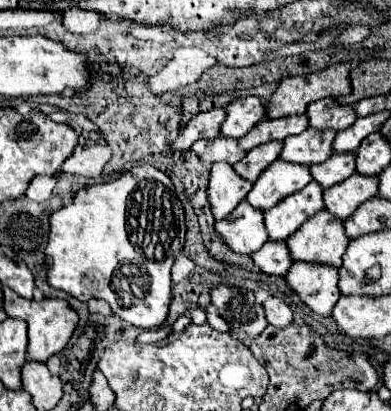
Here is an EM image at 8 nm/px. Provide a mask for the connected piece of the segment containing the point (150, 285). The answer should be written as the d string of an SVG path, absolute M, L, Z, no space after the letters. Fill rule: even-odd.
M137 165L133 167L131 171L123 173L119 179L115 181L109 181L109 183L101 183L101 185L91 185L91 187L83 187L79 189L75 195L73 195L73 203L71 205L65 205L61 207L59 211L55 211L51 215L51 233L49 233L49 243L45 247L45 261L47 261L47 283L55 289L61 289L81 301L89 301L93 297L97 299L105 299L113 313L121 319L125 319L127 323L131 325L137 325L137 327L143 327L143 329L153 329L153 327L159 327L165 323L167 319L167 313L169 313L169 305L171 305L171 267L175 263L175 255L183 249L183 241L185 241L185 213L183 213L183 205L181 201L177 199L177 193L175 193L175 187L173 187L173 181L167 173L155 169L153 165Z

